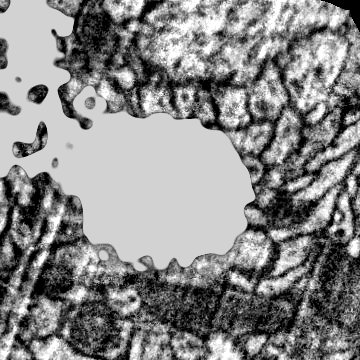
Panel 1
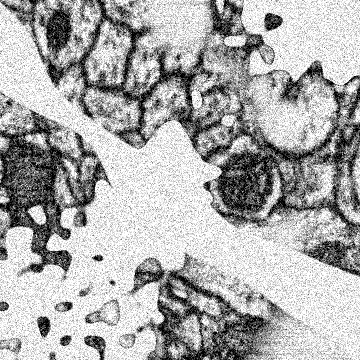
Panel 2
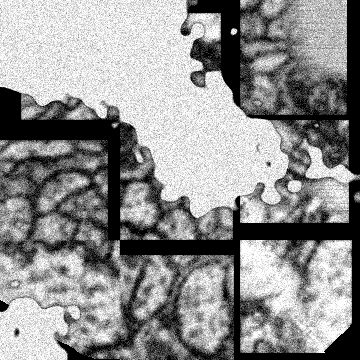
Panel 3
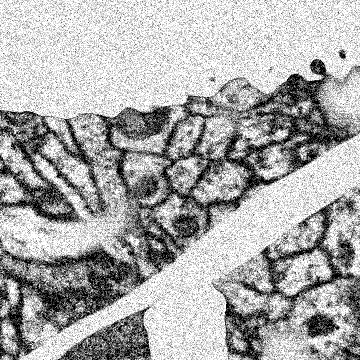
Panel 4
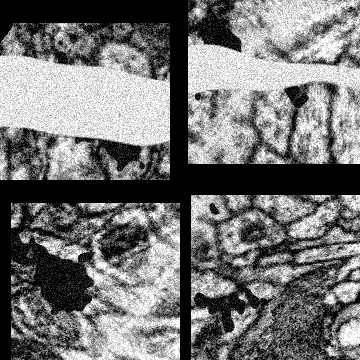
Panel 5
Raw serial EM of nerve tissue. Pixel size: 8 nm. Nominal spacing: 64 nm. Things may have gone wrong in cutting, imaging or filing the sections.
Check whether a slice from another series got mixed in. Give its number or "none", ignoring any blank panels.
none

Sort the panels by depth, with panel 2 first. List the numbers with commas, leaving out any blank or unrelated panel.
2, 4, 5, 3, 1

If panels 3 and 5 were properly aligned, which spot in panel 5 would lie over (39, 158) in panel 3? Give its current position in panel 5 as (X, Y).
(336, 246)

